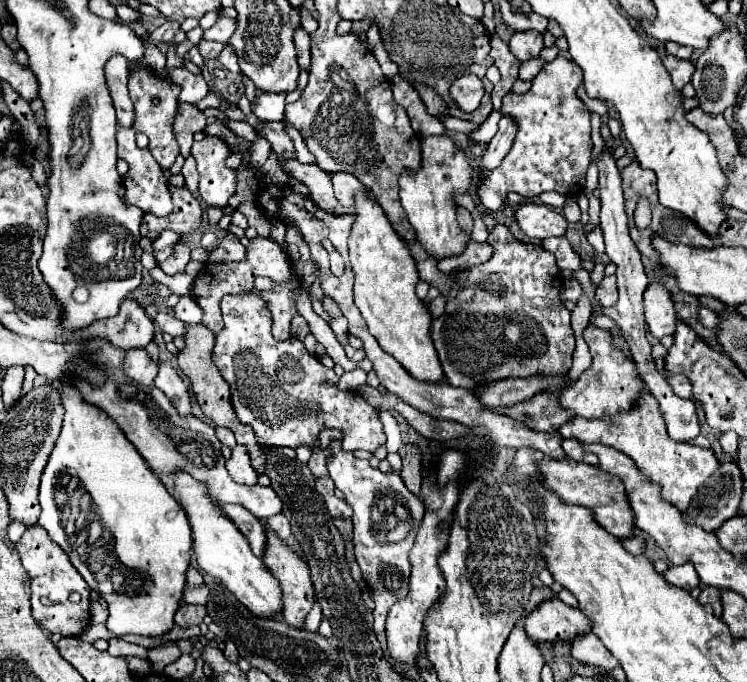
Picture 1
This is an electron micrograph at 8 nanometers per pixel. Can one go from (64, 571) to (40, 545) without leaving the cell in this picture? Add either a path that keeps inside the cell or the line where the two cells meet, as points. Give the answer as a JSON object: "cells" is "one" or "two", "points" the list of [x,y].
{"cells":"one","points":[[55,553]]}

